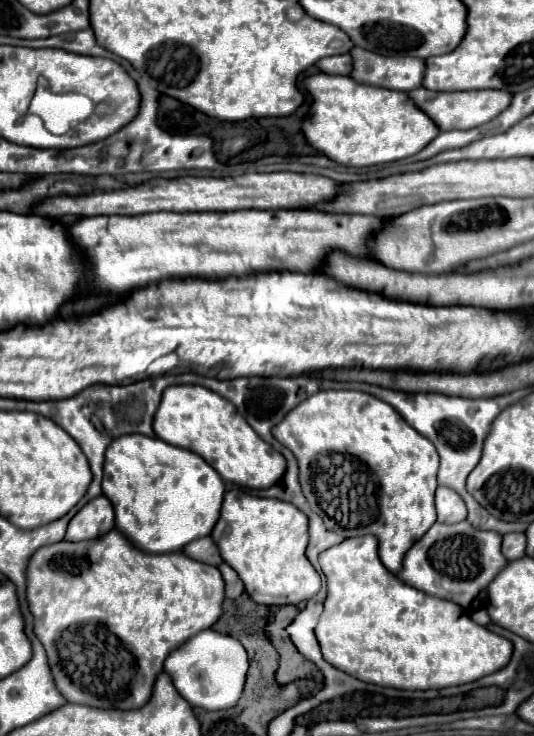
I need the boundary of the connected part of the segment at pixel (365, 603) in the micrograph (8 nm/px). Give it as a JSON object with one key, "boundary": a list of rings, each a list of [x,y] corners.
{"boundary":[[[374,535],[346,539],[340,545],[326,549],[318,557],[318,563],[328,583],[328,597],[316,627],[322,655],[336,669],[364,683],[394,689],[444,689],[486,677],[502,669],[512,657],[512,643],[474,623],[460,605],[416,591],[390,573],[378,557],[378,539]]]}

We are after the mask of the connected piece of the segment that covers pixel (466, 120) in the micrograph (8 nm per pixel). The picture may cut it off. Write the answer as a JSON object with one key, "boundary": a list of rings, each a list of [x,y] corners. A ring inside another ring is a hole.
{"boundary":[[[416,89],[408,93],[414,103],[426,111],[436,125],[440,127],[440,131],[450,131],[450,129],[474,129],[480,127],[488,121],[492,121],[498,113],[502,113],[510,101],[512,101],[512,93],[508,91],[500,91],[500,89],[472,89],[472,91],[454,91],[454,93],[440,93],[440,91],[430,91],[430,89]]]}

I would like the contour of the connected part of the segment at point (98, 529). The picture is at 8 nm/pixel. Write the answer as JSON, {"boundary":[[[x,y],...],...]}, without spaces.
{"boundary":[[[100,495],[94,501],[88,501],[70,521],[66,539],[68,541],[88,541],[96,539],[114,529],[114,509],[110,501]]]}

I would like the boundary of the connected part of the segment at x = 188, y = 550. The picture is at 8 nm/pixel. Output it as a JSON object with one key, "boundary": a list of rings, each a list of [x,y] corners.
{"boundary":[[[204,537],[204,539],[196,539],[194,543],[190,543],[188,547],[184,547],[184,553],[190,555],[192,559],[196,561],[202,561],[202,563],[212,563],[212,565],[220,565],[222,563],[222,557],[220,557],[220,551],[214,543],[212,537]]]}

